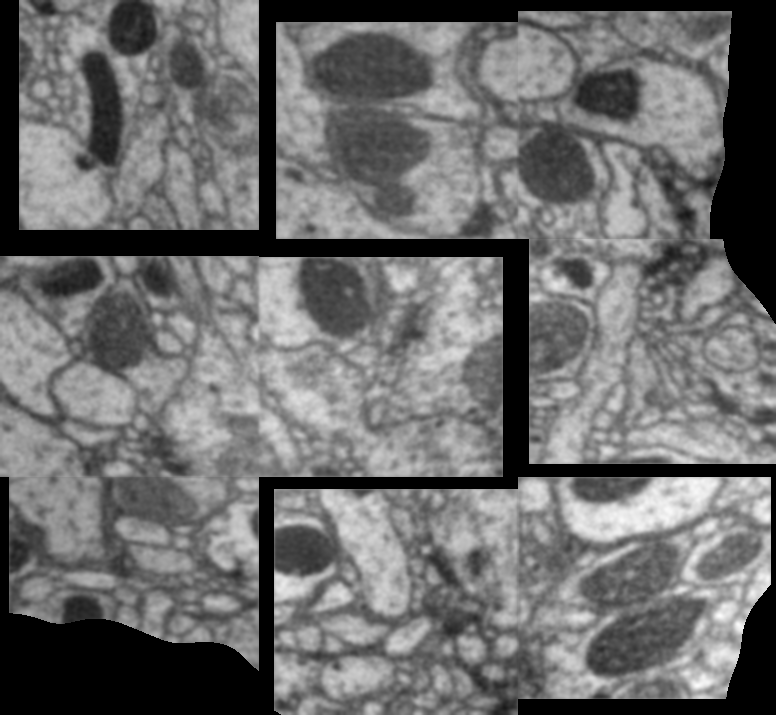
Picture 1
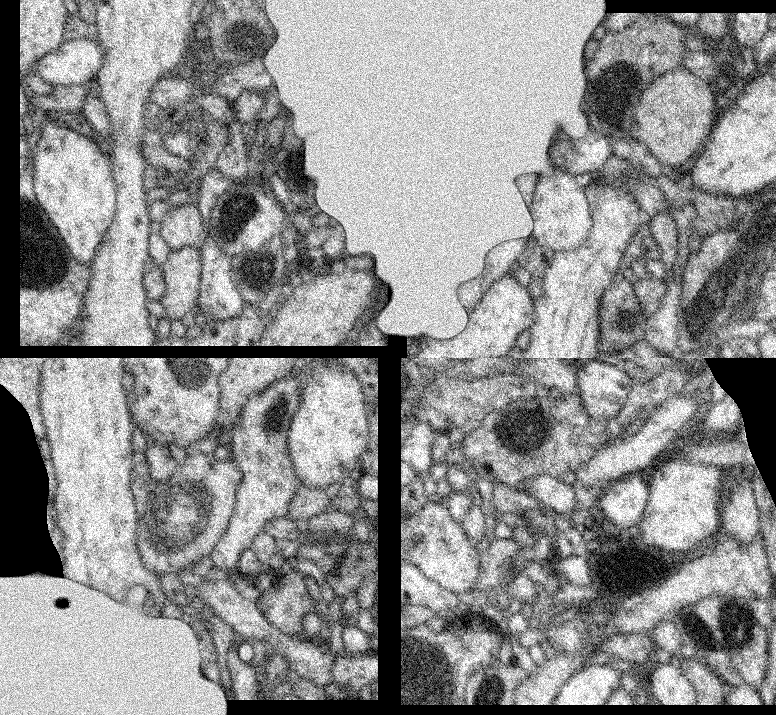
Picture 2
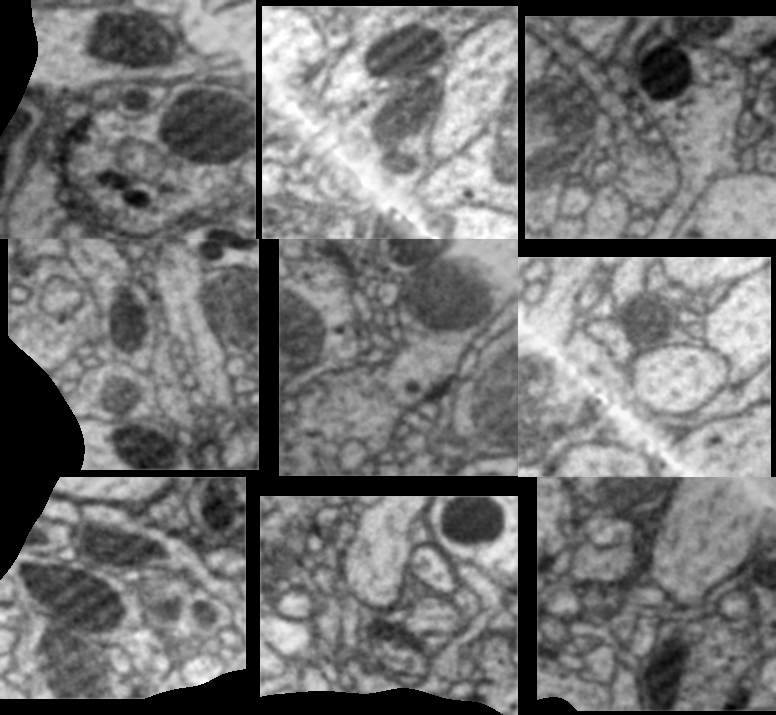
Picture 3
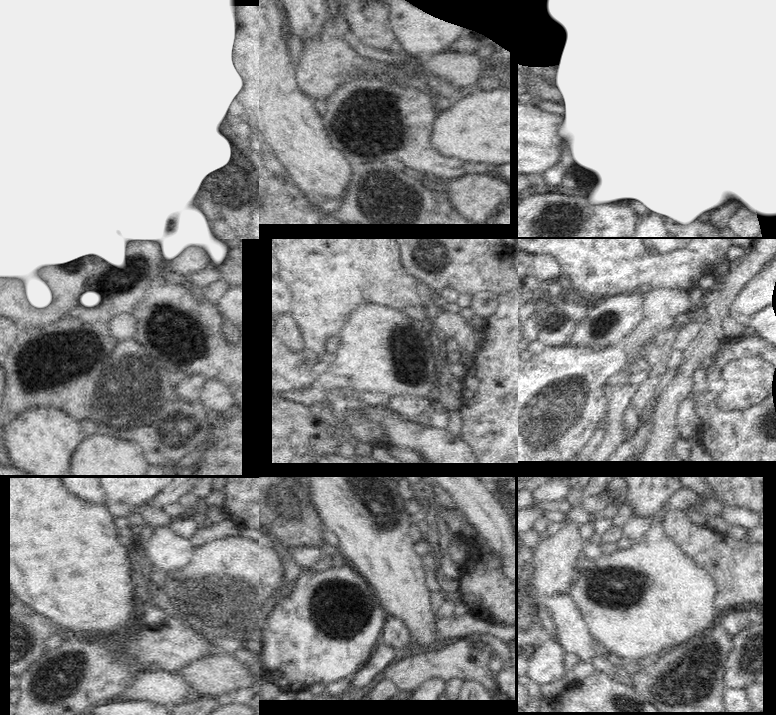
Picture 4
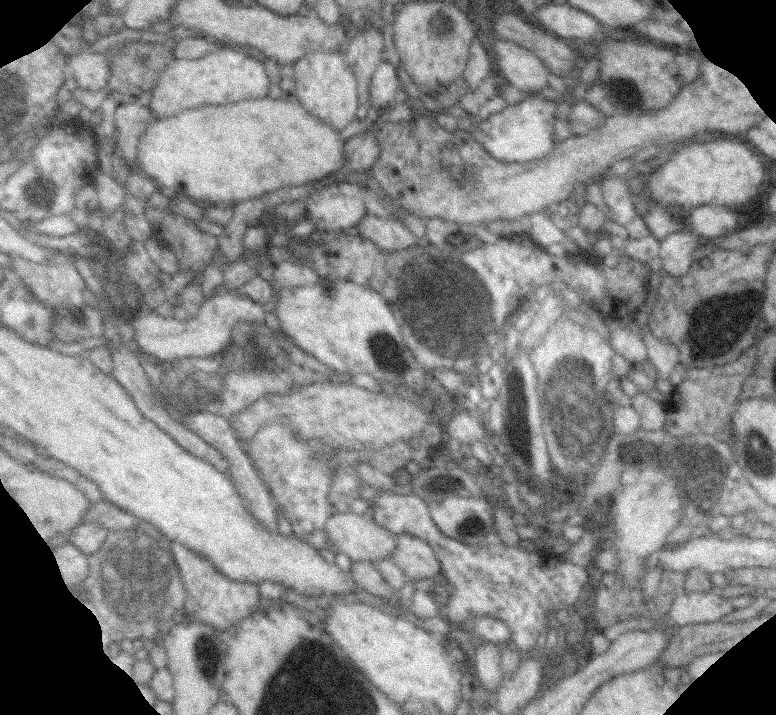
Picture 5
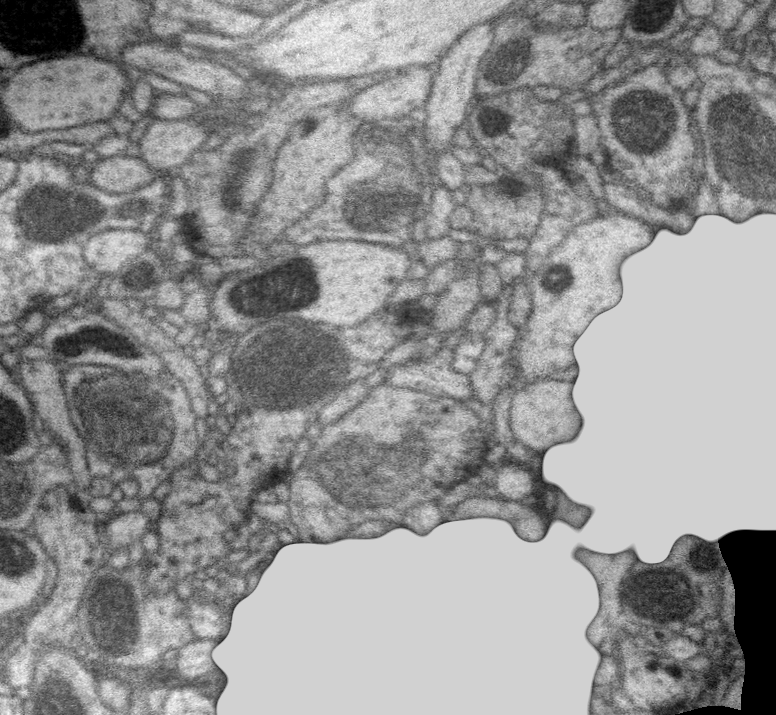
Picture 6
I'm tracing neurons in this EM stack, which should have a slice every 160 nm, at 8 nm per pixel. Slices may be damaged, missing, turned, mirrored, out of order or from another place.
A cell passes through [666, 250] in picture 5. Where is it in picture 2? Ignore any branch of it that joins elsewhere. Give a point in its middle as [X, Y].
[562, 498]

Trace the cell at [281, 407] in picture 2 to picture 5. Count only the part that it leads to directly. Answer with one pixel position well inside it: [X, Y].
[167, 339]

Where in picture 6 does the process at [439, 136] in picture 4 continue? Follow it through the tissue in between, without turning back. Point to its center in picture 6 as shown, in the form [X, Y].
[82, 88]

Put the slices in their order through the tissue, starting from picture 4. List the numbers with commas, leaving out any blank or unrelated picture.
4, 1, 3, 6, 5, 2

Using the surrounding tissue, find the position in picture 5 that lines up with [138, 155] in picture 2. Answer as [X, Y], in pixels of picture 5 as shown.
[480, 637]

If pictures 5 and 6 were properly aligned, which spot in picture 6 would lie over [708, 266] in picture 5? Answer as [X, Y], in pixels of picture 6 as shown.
[165, 630]

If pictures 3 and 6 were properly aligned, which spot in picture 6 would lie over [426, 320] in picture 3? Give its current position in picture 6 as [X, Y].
[266, 385]

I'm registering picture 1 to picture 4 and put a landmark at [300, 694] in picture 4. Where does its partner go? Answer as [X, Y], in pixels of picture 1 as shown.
[230, 584]

